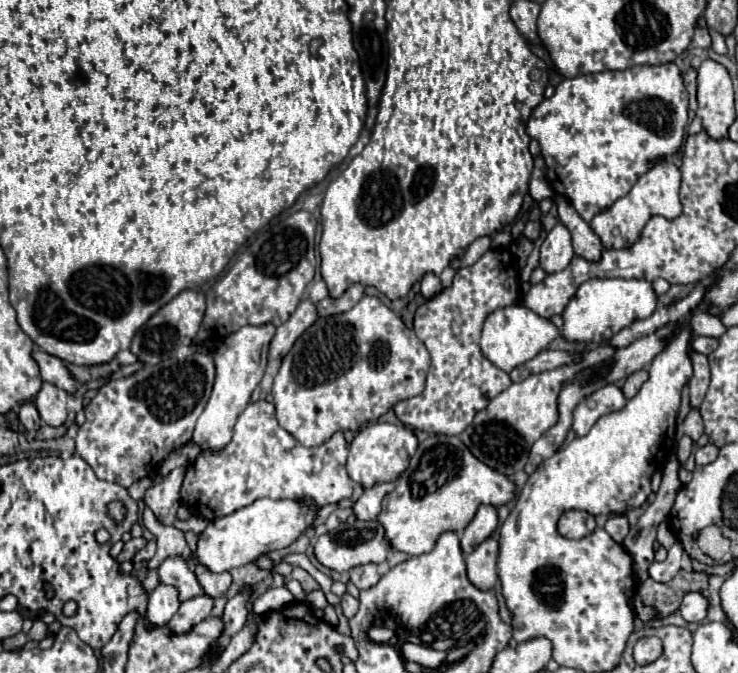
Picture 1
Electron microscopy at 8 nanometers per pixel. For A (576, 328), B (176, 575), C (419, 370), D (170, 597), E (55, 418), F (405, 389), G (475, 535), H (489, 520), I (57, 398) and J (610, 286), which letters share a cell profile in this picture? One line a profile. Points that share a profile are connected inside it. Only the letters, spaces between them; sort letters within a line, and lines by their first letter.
A J
B
C F
D
E I
G H

